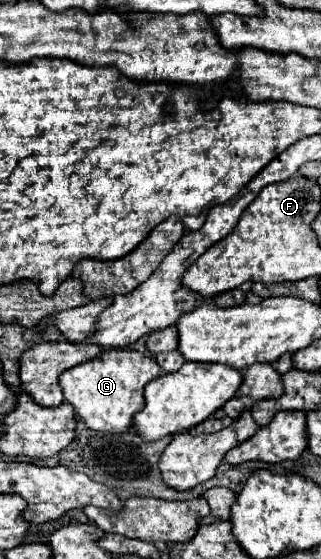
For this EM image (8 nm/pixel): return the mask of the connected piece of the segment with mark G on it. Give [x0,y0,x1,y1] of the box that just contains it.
[60,351,162,433]

